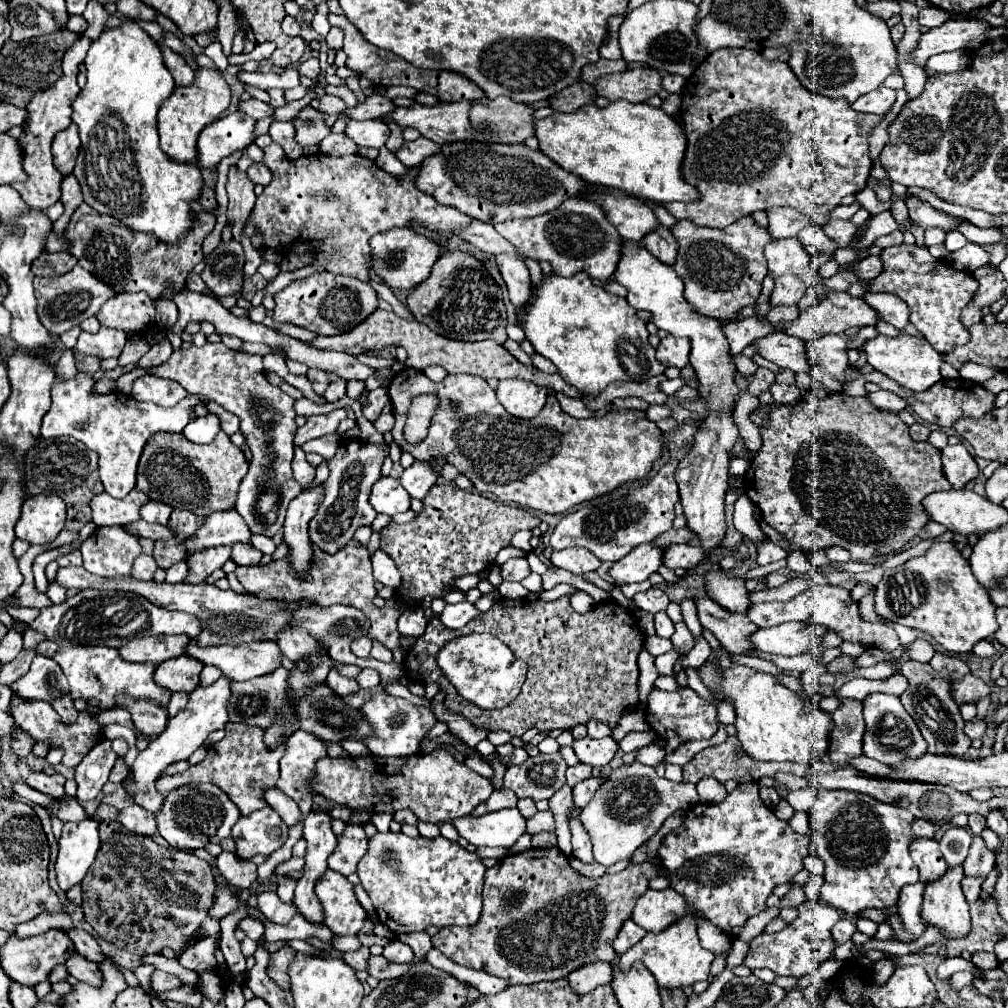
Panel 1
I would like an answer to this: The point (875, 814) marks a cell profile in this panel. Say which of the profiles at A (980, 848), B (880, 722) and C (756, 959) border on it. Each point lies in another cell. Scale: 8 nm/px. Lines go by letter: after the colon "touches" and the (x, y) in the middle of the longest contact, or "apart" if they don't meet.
A: apart
B: apart
C: touches (830, 905)

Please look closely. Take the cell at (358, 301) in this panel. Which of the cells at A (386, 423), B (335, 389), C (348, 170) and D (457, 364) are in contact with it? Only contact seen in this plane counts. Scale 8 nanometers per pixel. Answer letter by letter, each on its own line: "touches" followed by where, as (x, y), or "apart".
A: apart
B: apart
C: touches (347, 274)
D: touches (350, 329)

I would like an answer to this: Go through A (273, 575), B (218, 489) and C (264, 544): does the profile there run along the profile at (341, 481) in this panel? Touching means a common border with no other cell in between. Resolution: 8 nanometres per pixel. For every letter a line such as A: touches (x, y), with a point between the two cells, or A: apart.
A: touches (327, 550)
B: apart
C: apart

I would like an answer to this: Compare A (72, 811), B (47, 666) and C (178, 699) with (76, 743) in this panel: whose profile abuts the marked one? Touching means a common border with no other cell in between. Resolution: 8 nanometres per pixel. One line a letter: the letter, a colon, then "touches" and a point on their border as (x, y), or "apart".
A: apart
B: touches (24, 699)
C: apart

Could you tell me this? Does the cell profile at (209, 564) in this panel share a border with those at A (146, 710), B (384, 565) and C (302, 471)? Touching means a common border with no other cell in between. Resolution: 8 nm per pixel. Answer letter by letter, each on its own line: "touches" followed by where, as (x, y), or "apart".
A: apart
B: apart
C: apart

